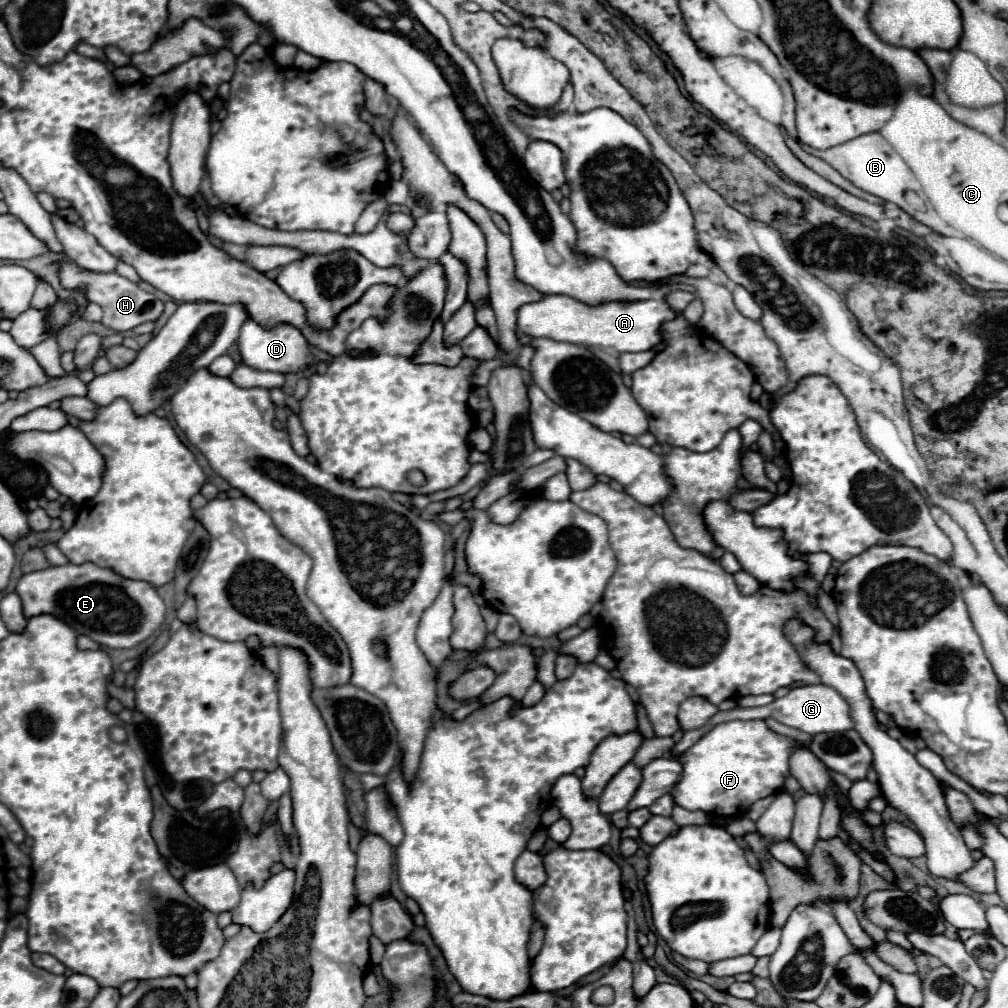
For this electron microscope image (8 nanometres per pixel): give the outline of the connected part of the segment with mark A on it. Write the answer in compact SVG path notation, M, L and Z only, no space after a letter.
M546 295L544 301L524 305L518 313L520 331L528 337L548 337L554 341L566 341L576 345L614 347L618 353L638 353L656 347L662 341L660 325L676 319L676 311L666 299L646 301L606 301L598 305L586 305L566 295Z

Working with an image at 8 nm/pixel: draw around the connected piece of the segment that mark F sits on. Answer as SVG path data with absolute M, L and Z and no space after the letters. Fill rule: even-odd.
M762 719L720 723L716 725L716 729L706 733L696 745L692 745L692 749L682 753L680 761L684 765L684 771L680 783L672 789L672 797L684 809L700 809L714 817L744 817L746 809L754 801L774 795L782 789L784 779L790 775L788 753L792 753L792 745L796 745L794 739L774 733Z

